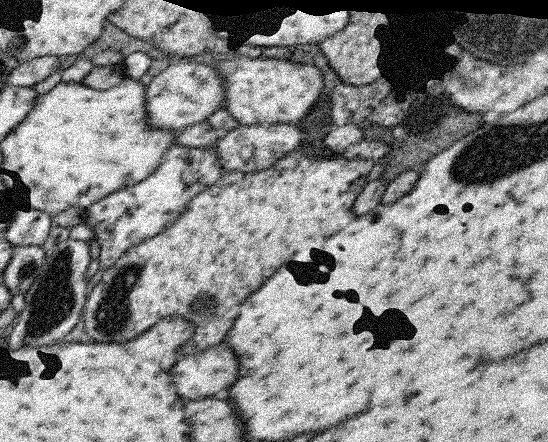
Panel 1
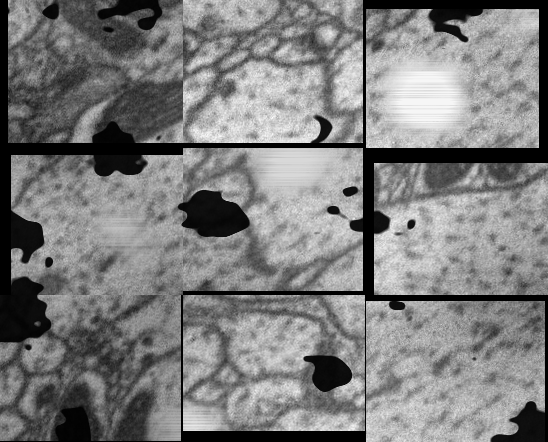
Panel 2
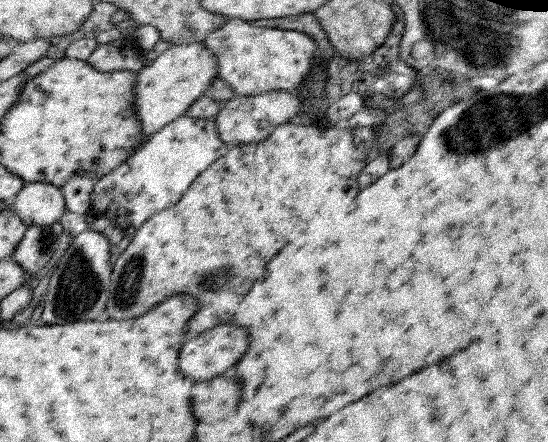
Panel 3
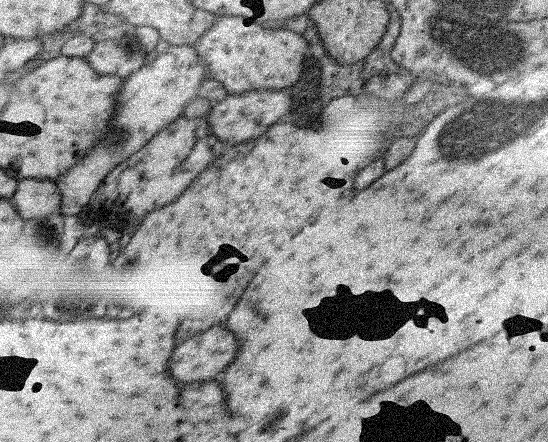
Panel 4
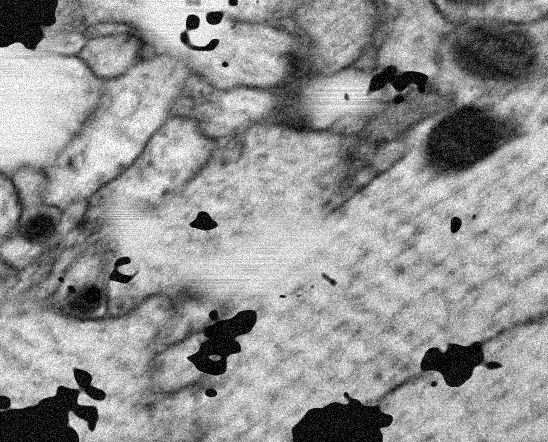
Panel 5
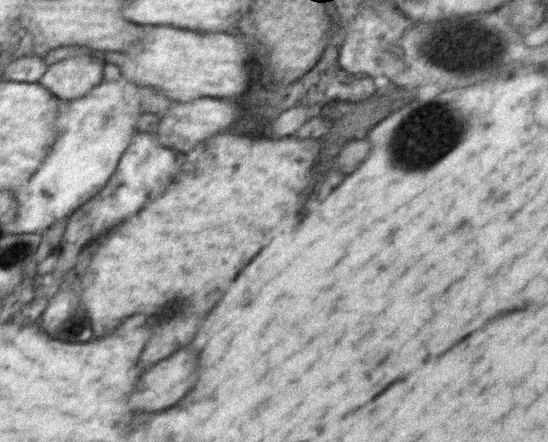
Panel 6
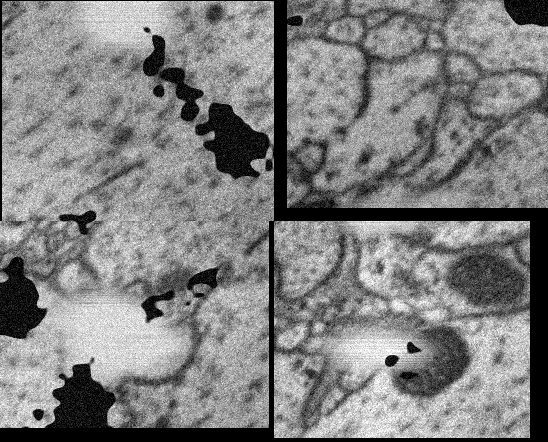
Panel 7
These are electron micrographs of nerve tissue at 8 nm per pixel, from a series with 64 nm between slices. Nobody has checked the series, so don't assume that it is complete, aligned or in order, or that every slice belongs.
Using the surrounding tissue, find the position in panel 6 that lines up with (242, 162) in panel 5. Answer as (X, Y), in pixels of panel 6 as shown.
(214, 174)

